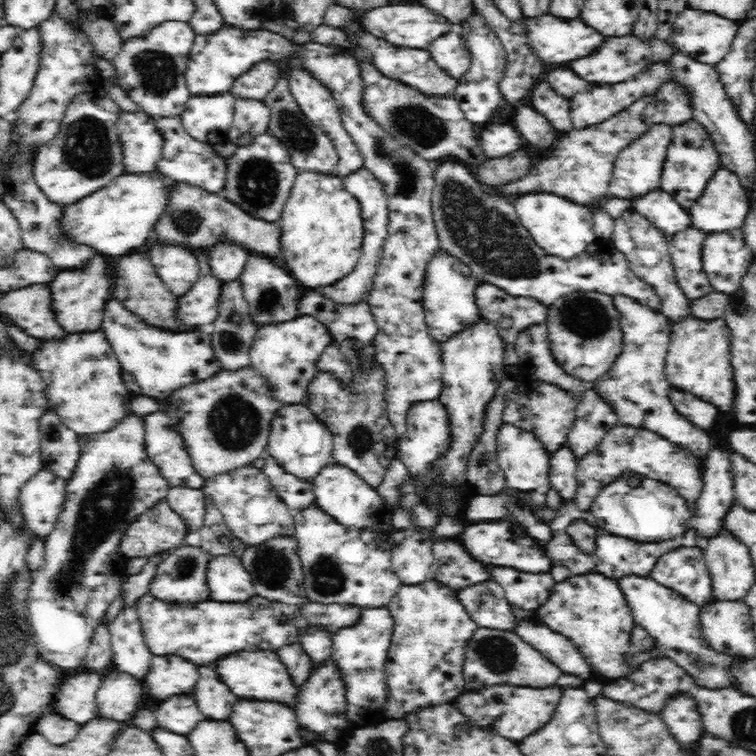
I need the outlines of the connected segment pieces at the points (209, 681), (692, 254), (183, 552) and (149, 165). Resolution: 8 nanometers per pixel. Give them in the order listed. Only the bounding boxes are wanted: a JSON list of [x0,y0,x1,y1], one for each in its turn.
[[194,666,238,718],[668,228,715,301],[147,545,212,606],[119,112,164,173]]

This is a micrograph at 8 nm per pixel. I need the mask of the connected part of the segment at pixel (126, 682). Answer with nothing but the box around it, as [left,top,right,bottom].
[96,667,146,722]

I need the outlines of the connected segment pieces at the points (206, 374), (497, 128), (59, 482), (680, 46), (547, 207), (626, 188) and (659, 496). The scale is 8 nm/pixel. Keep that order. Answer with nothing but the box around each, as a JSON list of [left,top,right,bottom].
[[100,300,222,400],[482,124,525,158],[17,468,67,538],[668,8,738,66],[514,191,599,259],[609,125,672,199],[590,473,692,542]]

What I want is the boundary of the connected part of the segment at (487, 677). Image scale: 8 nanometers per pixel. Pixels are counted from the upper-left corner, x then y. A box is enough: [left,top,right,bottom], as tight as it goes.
[464,627,560,690]

